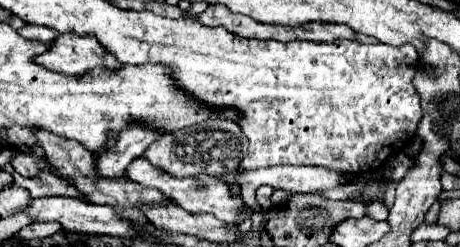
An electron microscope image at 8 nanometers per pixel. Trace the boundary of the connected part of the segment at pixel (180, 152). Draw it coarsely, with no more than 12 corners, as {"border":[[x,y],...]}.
{"border":[[230,120],[164,134],[142,154],[174,178],[224,176],[248,138]]}

